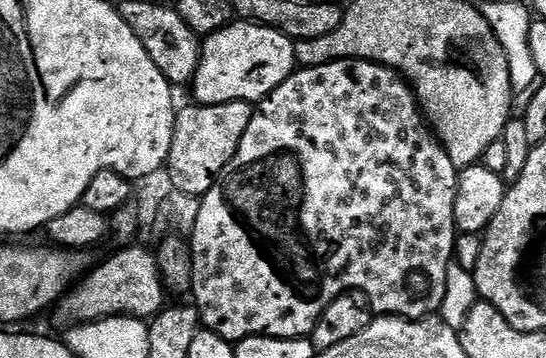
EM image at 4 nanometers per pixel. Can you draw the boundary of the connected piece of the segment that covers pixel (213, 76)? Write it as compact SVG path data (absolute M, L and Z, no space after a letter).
M245 21L234 23L231 27L219 26L216 31L209 34L202 47L201 62L198 71L192 80L194 95L199 104L211 107L217 103L254 103L258 99L266 99L278 86L285 84L295 74L294 47L295 40L286 35L277 27L268 27L265 23Z

